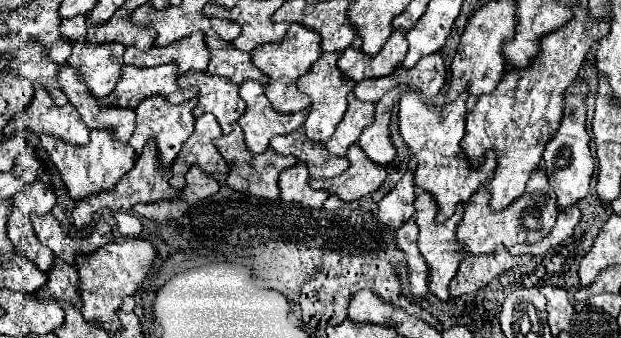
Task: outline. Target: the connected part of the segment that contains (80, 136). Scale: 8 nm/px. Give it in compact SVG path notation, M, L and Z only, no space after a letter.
M35 84L33 88L33 102L27 106L22 116L16 118L17 128L31 131L35 136L47 134L57 140L65 140L67 144L89 144L89 130L85 124L81 124L83 120L79 118L77 110L71 104L63 108L55 106L41 84Z

